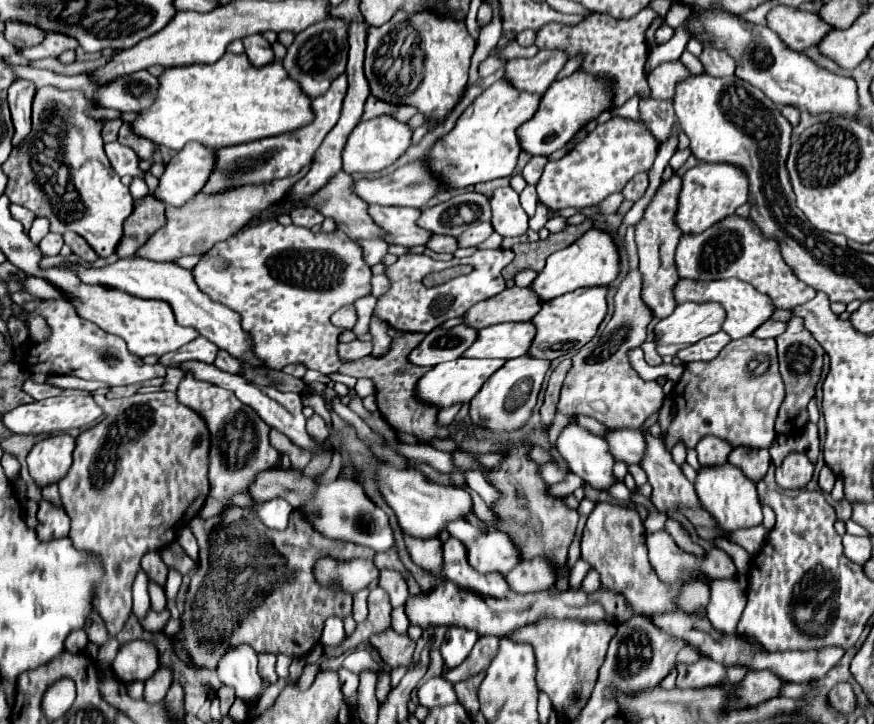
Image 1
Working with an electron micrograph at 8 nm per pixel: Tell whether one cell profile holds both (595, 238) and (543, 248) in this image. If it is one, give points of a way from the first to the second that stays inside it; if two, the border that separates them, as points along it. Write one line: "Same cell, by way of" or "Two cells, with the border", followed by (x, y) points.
Two cells, with the border (538, 273), (542, 272), (547, 259), (554, 252), (563, 250), (576, 242), (593, 225)

